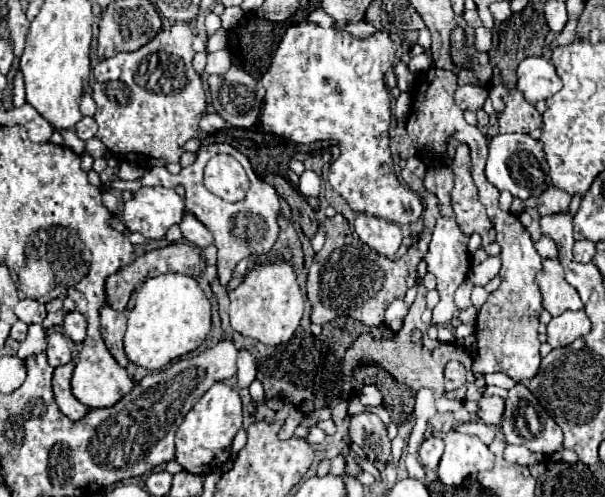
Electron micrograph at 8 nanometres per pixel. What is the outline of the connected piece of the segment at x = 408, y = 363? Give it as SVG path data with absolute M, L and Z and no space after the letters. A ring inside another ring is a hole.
M414 311L414 313L410 313L410 317L412 317L412 321L404 321L402 329L392 339L374 339L370 333L362 333L346 353L344 375L348 375L358 363L376 363L376 365L384 367L396 381L408 385L410 389L418 391L422 387L428 387L434 391L436 397L444 397L446 395L446 389L444 389L444 365L446 365L446 361L450 361L450 359L472 361L472 355L464 347L446 345L446 343L428 339L424 323L418 321L420 313ZM416 331L422 333L420 341L414 341L414 337L412 337Z

